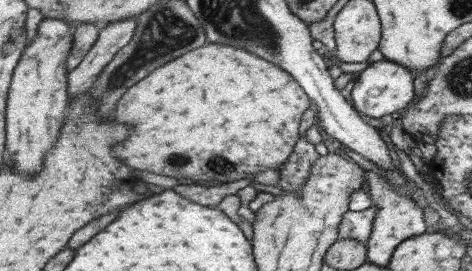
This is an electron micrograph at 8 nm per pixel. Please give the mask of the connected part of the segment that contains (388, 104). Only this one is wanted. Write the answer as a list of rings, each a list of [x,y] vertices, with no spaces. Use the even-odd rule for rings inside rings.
[[[384,59],[381,62],[369,64],[366,70],[356,75],[351,94],[354,108],[362,116],[372,118],[380,118],[386,114],[396,116],[398,110],[402,110],[402,108],[406,110],[408,103],[414,99],[414,78],[414,72],[404,66],[398,66],[396,62]]]

